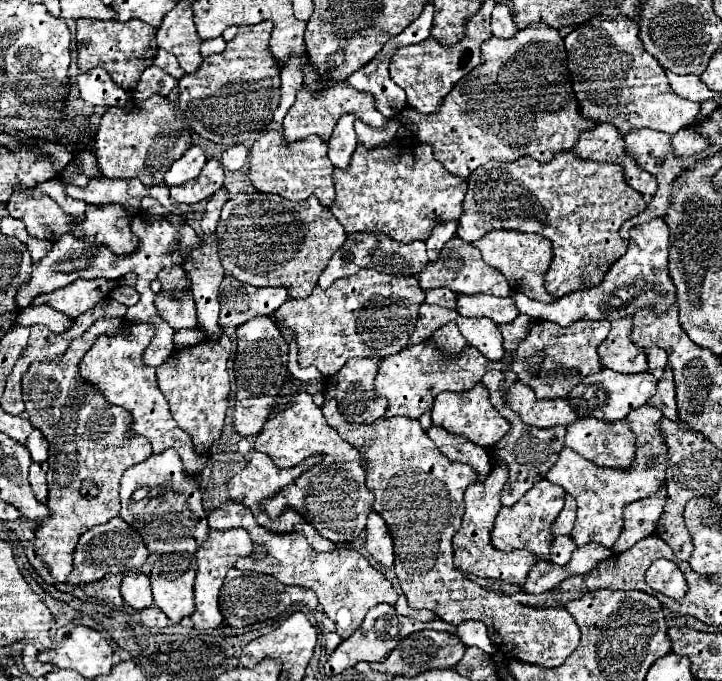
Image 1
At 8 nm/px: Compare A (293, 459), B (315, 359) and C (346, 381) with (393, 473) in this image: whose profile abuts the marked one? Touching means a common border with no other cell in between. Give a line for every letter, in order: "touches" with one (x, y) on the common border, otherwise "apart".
A: touches (356, 449)
B: apart
C: touches (346, 418)

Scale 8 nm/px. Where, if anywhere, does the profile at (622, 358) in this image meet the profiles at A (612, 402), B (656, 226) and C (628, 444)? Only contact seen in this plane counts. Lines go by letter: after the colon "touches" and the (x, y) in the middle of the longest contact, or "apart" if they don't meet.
A: touches (622, 372)
B: touches (621, 318)
C: apart

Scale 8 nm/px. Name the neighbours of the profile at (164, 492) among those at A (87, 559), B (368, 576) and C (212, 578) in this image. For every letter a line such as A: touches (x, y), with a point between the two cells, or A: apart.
A: touches (136, 531)
B: touches (208, 523)
C: touches (204, 542)

